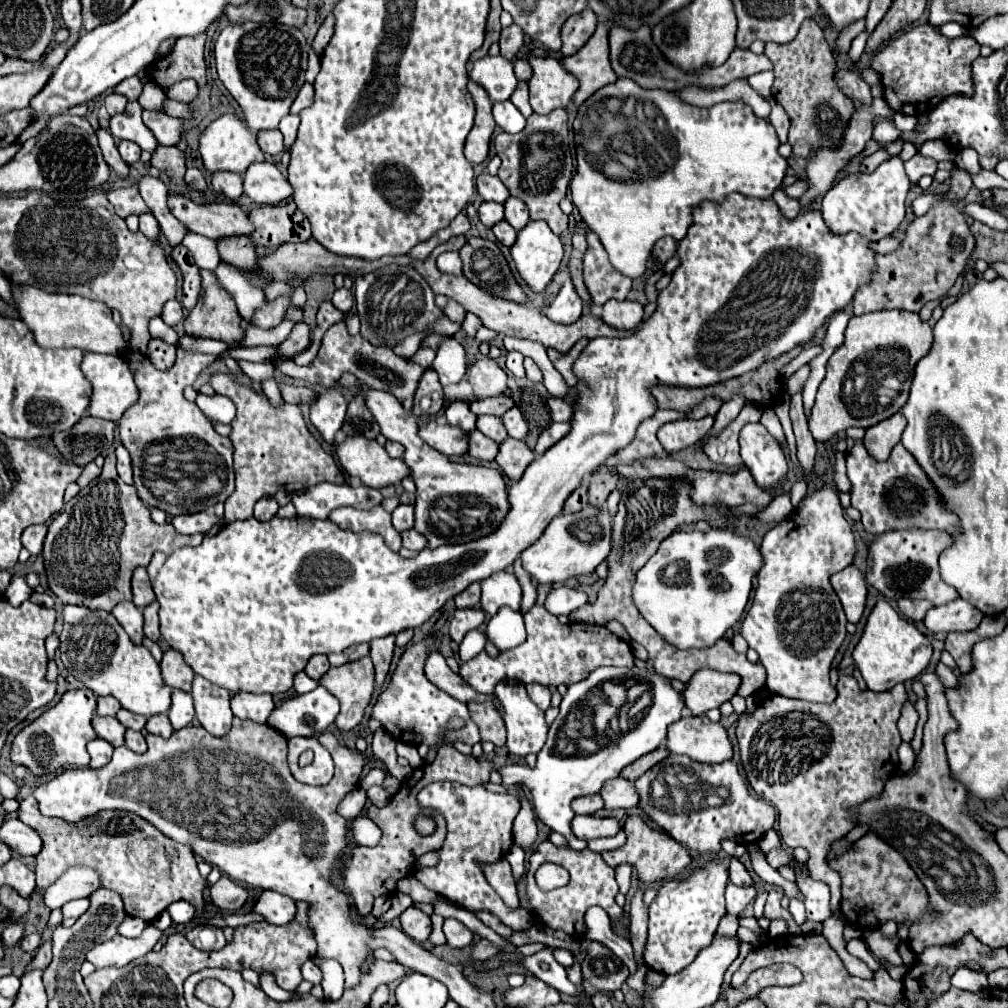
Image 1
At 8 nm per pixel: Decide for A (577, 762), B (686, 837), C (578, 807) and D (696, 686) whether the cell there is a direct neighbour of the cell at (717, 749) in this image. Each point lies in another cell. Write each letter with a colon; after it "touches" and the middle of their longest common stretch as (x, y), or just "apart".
A: touches (671, 725)
B: touches (697, 761)
C: apart
D: touches (696, 714)

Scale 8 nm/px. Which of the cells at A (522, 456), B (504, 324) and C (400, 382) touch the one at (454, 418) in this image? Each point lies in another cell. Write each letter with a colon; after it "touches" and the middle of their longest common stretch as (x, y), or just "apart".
A: apart
B: apart
C: apart

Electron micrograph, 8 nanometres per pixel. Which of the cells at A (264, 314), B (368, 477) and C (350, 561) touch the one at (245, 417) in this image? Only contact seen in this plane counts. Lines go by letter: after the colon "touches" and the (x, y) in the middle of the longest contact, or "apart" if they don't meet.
A: apart
B: touches (340, 466)
C: touches (238, 520)

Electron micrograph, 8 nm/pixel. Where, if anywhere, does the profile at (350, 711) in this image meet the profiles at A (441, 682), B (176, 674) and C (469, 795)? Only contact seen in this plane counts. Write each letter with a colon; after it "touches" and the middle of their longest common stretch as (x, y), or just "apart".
A: apart
B: apart
C: apart

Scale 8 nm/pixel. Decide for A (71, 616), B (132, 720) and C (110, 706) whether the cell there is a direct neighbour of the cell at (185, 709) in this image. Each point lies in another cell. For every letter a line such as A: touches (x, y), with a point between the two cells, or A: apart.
A: touches (170, 700)
B: apart
C: apart

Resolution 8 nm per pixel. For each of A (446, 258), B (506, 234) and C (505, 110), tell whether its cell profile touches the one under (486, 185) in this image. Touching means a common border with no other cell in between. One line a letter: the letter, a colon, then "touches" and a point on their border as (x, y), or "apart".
A: apart
B: apart
C: apart

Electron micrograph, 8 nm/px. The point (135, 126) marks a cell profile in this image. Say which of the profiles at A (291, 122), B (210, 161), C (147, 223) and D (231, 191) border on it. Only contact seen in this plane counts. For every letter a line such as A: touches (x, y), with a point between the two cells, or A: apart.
A: apart
B: apart
C: apart
D: apart

